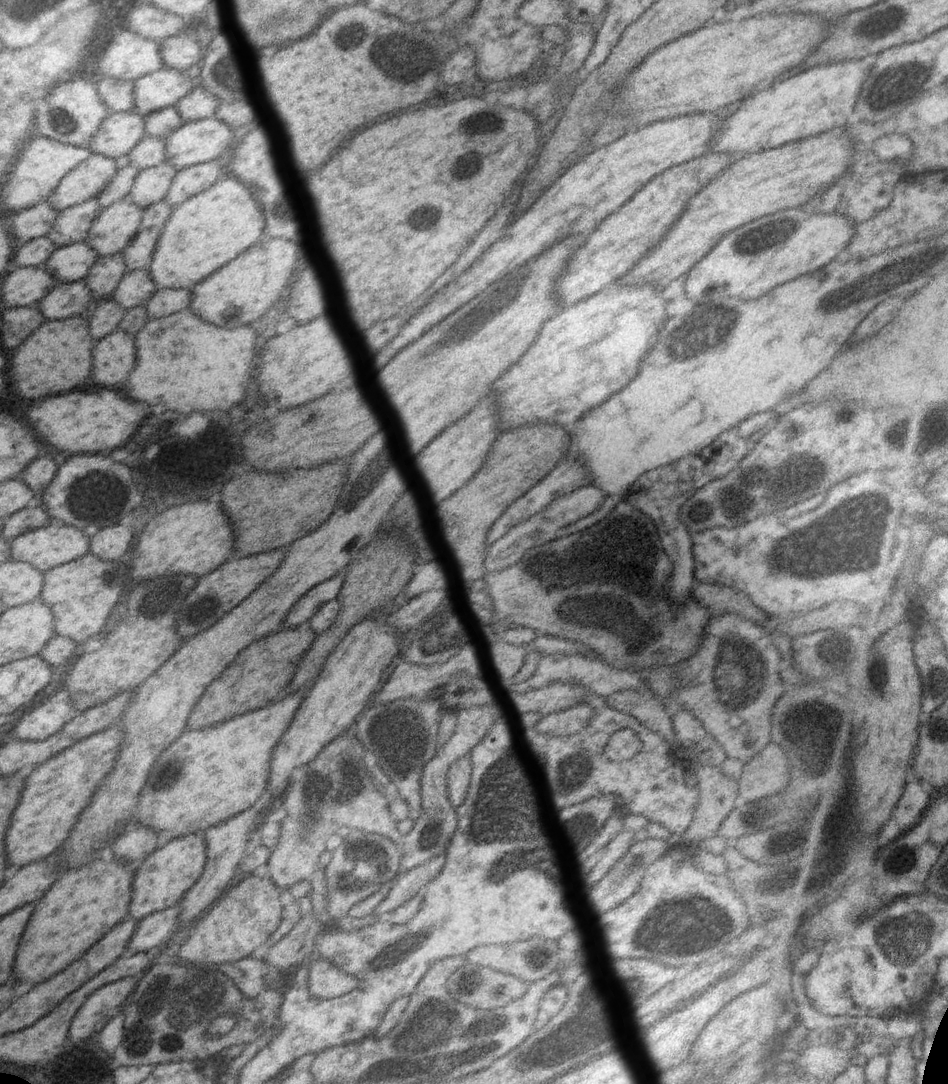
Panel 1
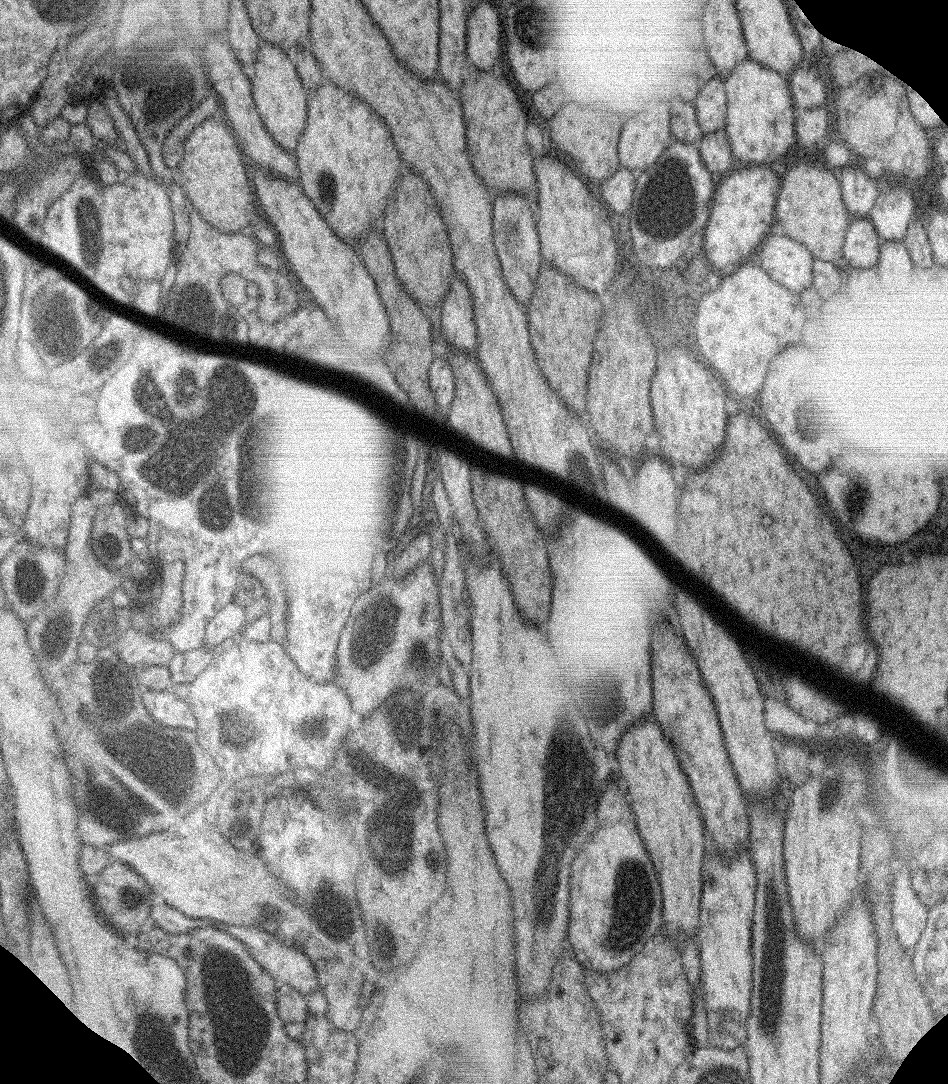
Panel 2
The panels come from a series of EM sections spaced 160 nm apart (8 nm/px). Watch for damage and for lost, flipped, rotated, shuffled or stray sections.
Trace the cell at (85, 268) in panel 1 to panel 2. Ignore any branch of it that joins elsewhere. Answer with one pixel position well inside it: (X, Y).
(894, 269)

